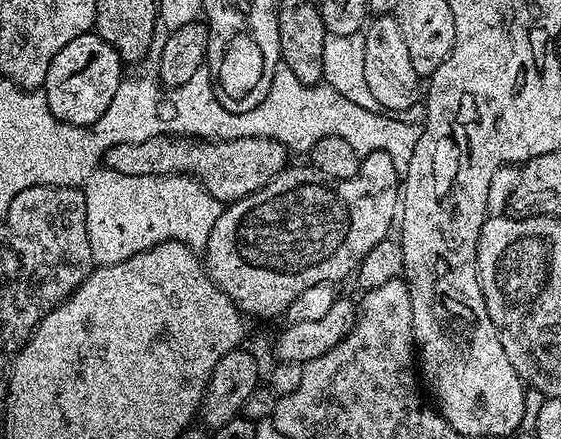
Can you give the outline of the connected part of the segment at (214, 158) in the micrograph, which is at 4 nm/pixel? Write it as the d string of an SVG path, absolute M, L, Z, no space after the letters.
M159 135L150 141L119 143L104 154L103 166L130 177L187 175L195 179L221 205L236 203L262 189L289 166L290 152L277 139L238 137L237 139L194 139L183 135Z

